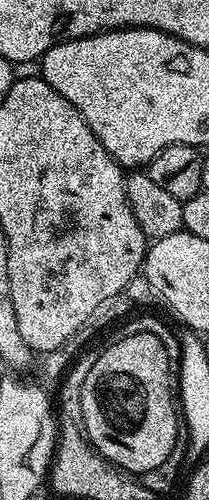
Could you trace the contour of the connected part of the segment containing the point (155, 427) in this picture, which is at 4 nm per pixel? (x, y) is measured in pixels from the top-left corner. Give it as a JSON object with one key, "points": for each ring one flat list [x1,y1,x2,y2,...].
{"points":[[142,331,135,336,103,346,101,350,100,359,89,370,88,377,84,377,82,386,82,408,87,437,93,444,94,451,108,462,141,477,168,460,177,439,180,407,168,373,168,353,160,337]]}

